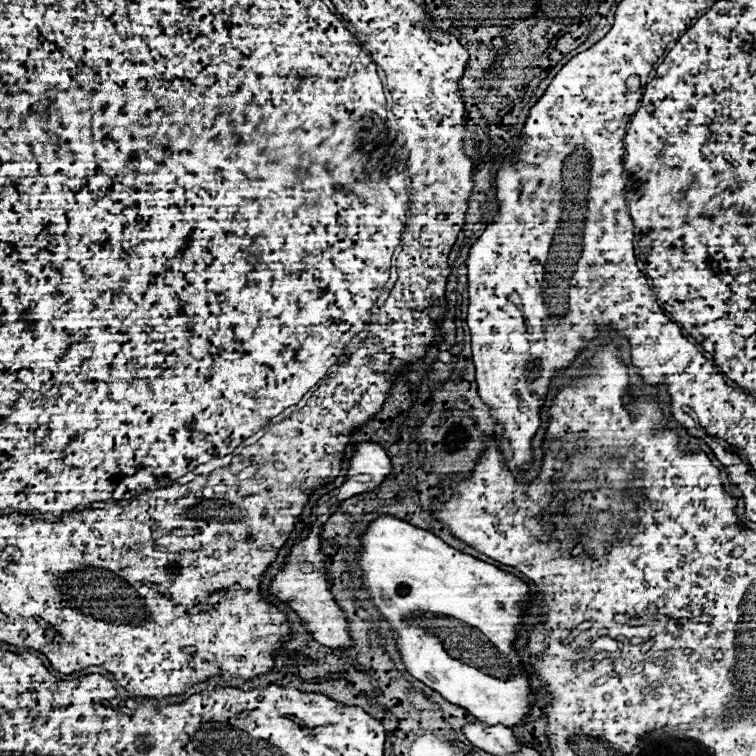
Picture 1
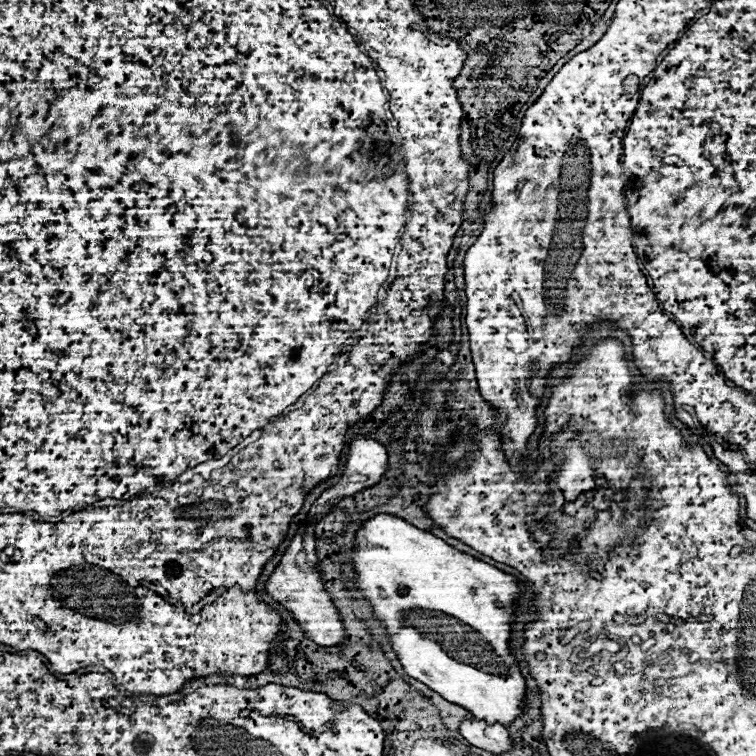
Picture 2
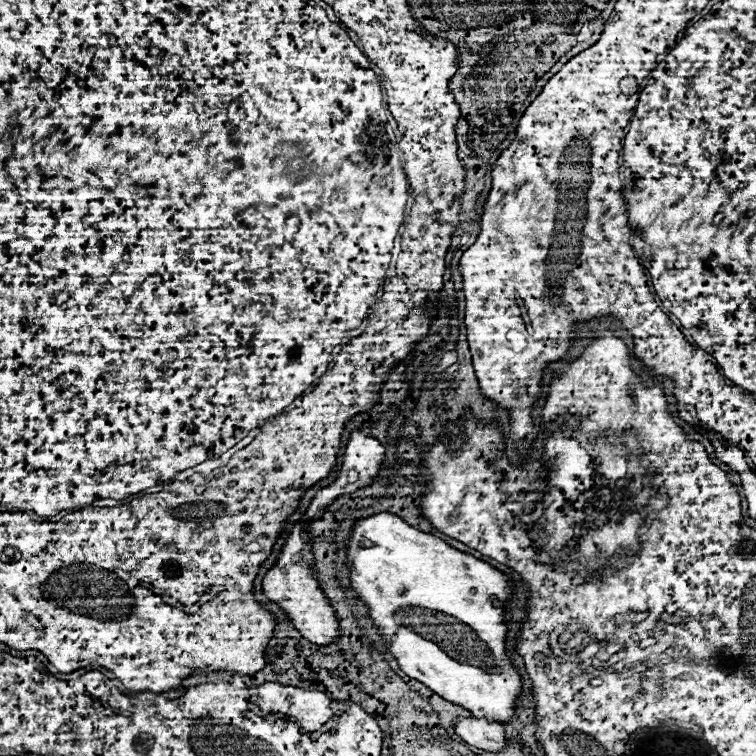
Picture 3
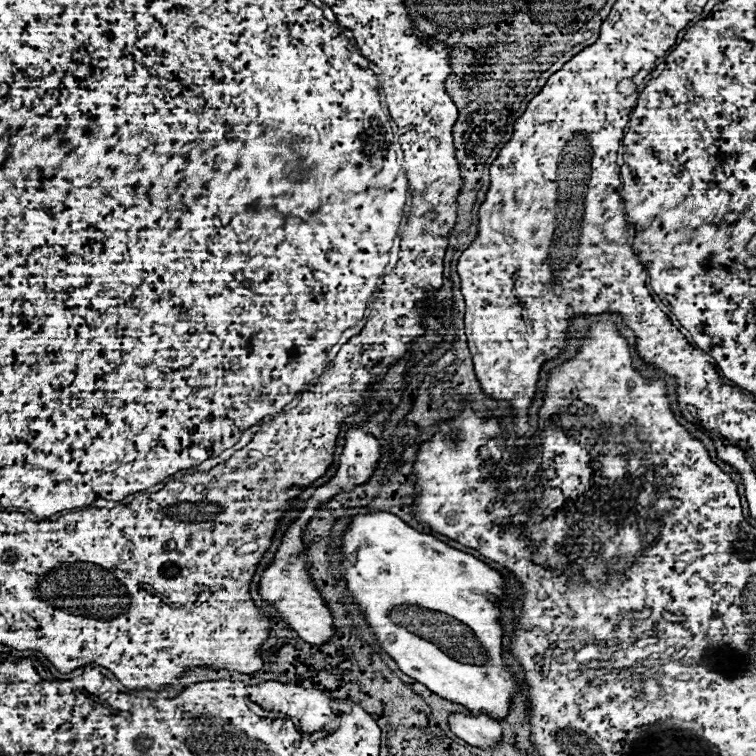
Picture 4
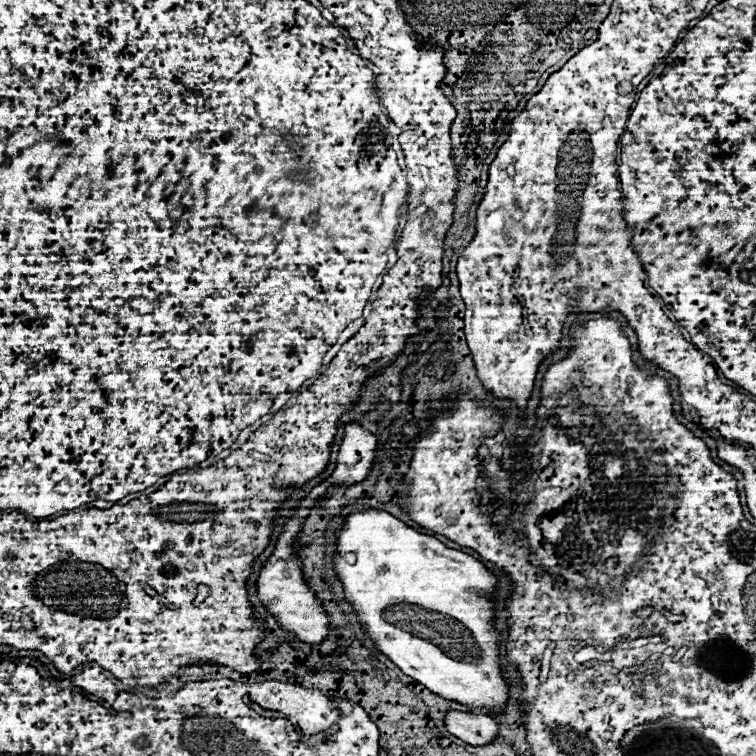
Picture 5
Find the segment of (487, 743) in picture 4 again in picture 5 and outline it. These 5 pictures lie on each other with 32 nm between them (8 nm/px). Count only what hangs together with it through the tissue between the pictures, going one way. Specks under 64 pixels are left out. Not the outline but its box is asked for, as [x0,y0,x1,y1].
[446,710,500,746]

